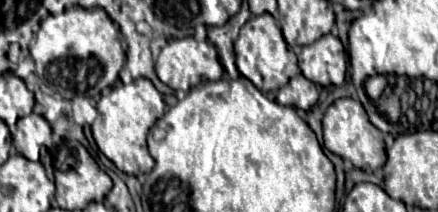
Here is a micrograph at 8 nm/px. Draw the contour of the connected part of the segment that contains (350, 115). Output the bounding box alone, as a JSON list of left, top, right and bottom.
[322,98,386,172]

